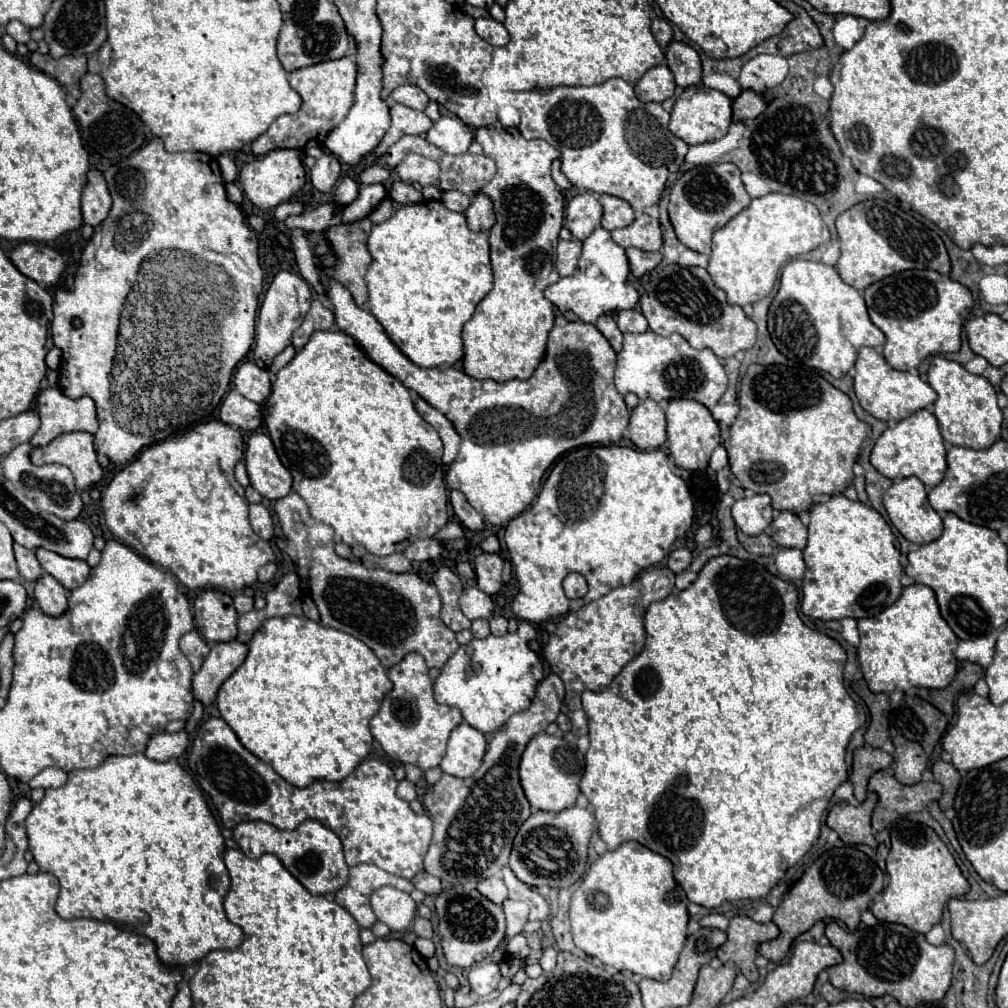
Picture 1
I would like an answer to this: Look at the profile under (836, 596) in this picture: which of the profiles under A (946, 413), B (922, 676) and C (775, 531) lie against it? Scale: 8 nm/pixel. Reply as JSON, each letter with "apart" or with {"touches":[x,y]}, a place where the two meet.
{"A":"apart","B":{"touches":[884,608]},"C":{"touches":[807,538]}}

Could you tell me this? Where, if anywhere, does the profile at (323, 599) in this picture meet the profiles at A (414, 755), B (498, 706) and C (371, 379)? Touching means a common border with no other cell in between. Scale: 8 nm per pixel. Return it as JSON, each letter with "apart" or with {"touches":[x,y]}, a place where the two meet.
{"A":{"touches":[409,653]},"B":{"touches":[450,657]},"C":{"touches":[331,530]}}

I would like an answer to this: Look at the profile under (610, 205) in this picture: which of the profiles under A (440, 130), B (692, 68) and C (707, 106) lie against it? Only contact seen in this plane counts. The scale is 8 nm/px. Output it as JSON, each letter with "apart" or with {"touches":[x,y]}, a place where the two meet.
{"A":"apart","B":"apart","C":"apart"}

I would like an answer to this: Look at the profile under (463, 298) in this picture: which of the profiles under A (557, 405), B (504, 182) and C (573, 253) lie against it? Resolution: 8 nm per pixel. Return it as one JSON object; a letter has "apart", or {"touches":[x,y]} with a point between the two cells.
{"A":{"touches":[398,346]},"B":{"touches":[481,299]},"C":"apart"}

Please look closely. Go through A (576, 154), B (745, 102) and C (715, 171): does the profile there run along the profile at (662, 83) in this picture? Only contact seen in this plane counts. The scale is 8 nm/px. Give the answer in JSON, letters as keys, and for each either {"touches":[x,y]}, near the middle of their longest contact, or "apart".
{"A":{"touches":[641,99]},"B":"apart","C":"apart"}

